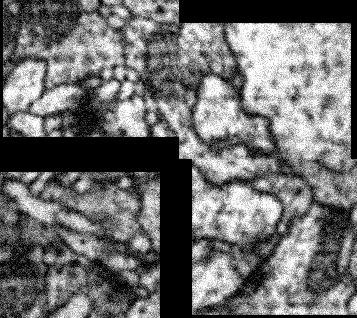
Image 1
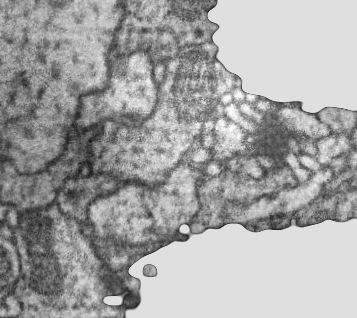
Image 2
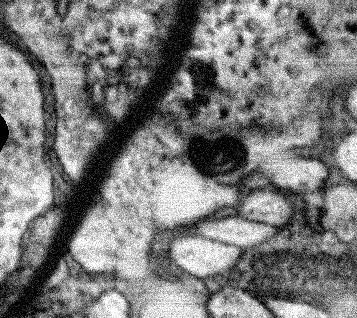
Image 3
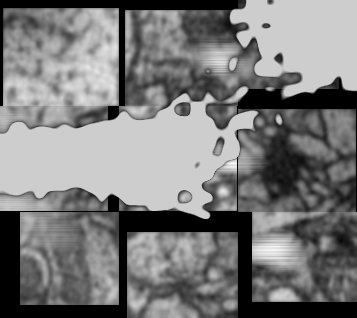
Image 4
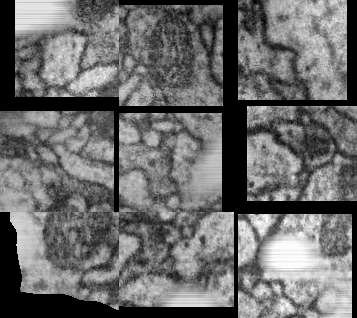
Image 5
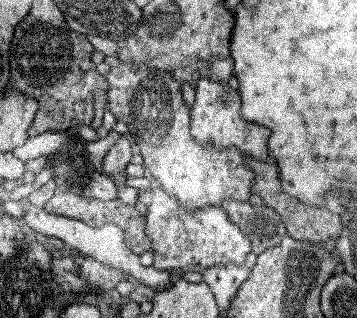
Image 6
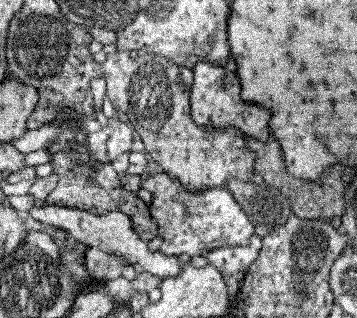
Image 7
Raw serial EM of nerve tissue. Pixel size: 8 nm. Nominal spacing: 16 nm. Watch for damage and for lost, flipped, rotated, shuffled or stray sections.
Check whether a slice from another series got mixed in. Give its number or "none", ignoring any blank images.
3

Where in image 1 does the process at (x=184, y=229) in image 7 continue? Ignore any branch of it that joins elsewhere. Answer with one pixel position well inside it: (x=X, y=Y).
(x=234, y=212)

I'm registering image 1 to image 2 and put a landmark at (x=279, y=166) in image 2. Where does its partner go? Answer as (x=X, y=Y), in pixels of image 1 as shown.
(x=58, y=179)

